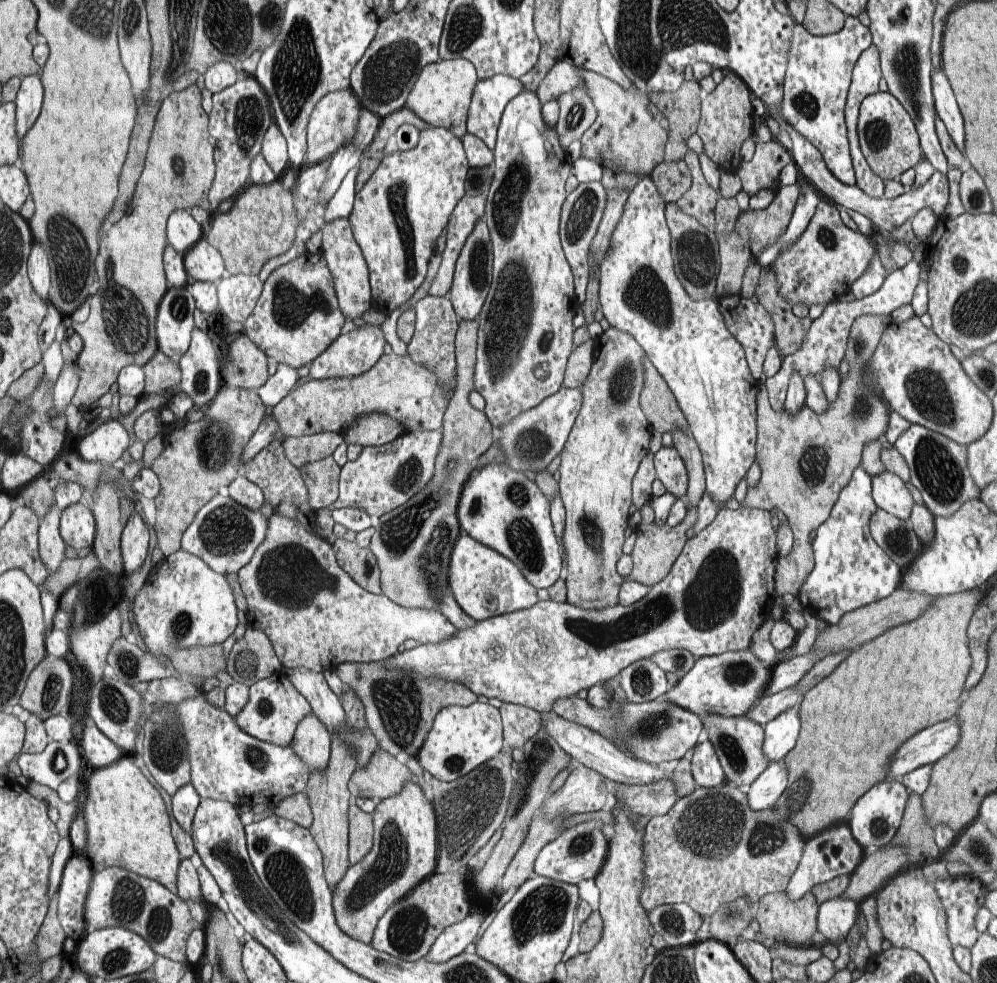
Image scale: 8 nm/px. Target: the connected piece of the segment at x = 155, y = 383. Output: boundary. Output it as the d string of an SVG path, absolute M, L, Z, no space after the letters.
M161 350L152 361L143 366L145 374L145 393L159 393L176 388L180 384L181 370L179 362L164 354Z

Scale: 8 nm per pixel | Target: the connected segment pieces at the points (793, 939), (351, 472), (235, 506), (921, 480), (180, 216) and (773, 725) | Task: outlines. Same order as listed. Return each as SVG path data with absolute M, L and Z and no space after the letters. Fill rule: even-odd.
M811 891L806 892L800 900L790 900L786 892L762 897L756 904L754 916L760 926L762 936L768 941L776 938L792 946L808 946L816 942L818 900Z
M408 429L392 442L382 446L363 447L358 458L341 466L338 500L330 510L354 507L364 510L377 521L383 514L405 505L434 477L442 429Z
M223 492L196 513L192 524L181 536L181 549L205 560L220 574L237 573L253 560L257 549L265 542L268 528L269 520L260 510L254 512Z
M911 424L895 442L896 450L902 454L909 466L910 482L914 484L924 501L924 505L934 517L952 516L964 503L979 498L981 490L972 480L968 470L966 445L958 444L948 437L924 426Z
M178 209L167 220L167 244L184 255L204 237L203 228L194 220L190 210Z
M799 703L766 723L763 748L766 758L770 758L770 763L782 760L798 742L802 730L802 722L798 714L800 714Z

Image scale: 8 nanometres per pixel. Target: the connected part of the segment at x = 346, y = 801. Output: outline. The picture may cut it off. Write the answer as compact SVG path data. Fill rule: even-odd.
M336 734L331 738L328 766L322 772L320 770L312 772L305 790L313 813L313 823L308 829L322 852L324 876L332 892L351 865L349 861L349 810L353 797L349 784L357 766L358 762L354 754L344 744L344 740Z

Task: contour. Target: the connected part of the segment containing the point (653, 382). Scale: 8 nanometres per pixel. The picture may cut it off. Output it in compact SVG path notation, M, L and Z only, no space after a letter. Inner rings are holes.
M648 356L642 358L642 366L645 367L645 386L642 386L641 409L654 424L655 430L660 434L672 433L676 428L682 432L689 431L686 417L674 394Z

